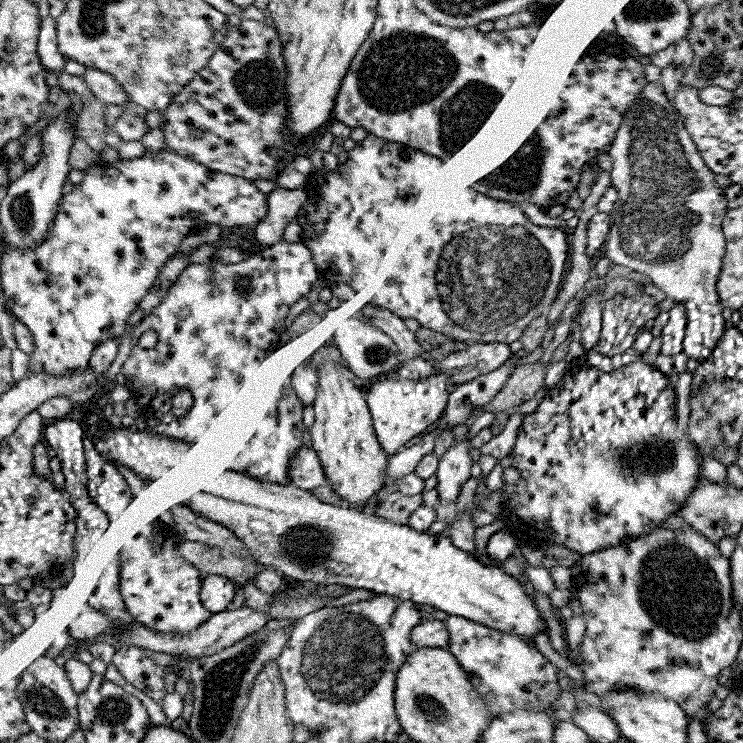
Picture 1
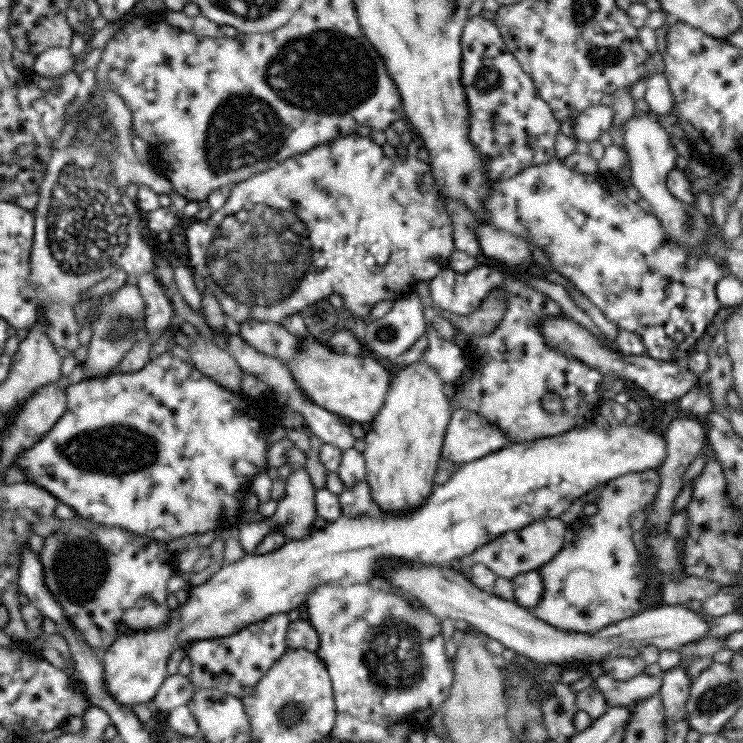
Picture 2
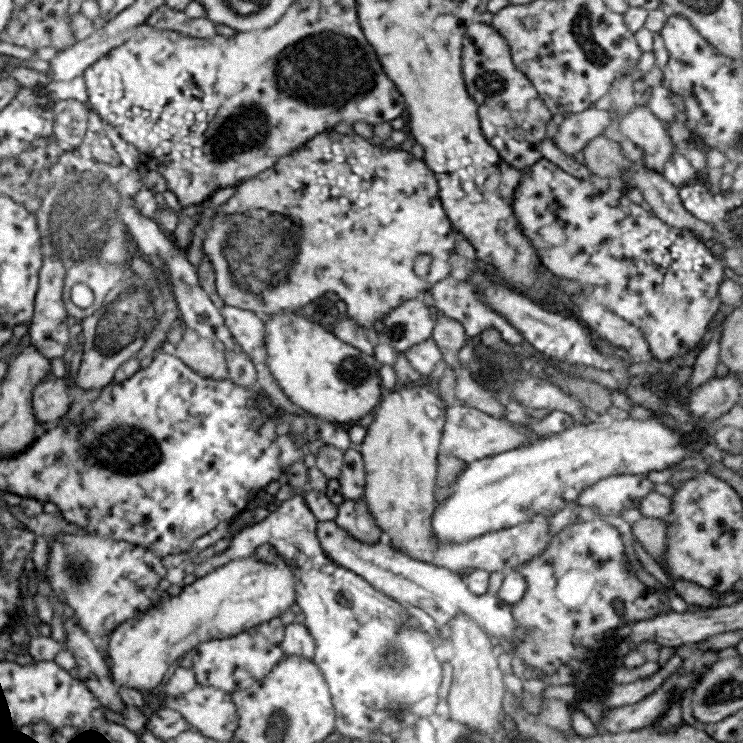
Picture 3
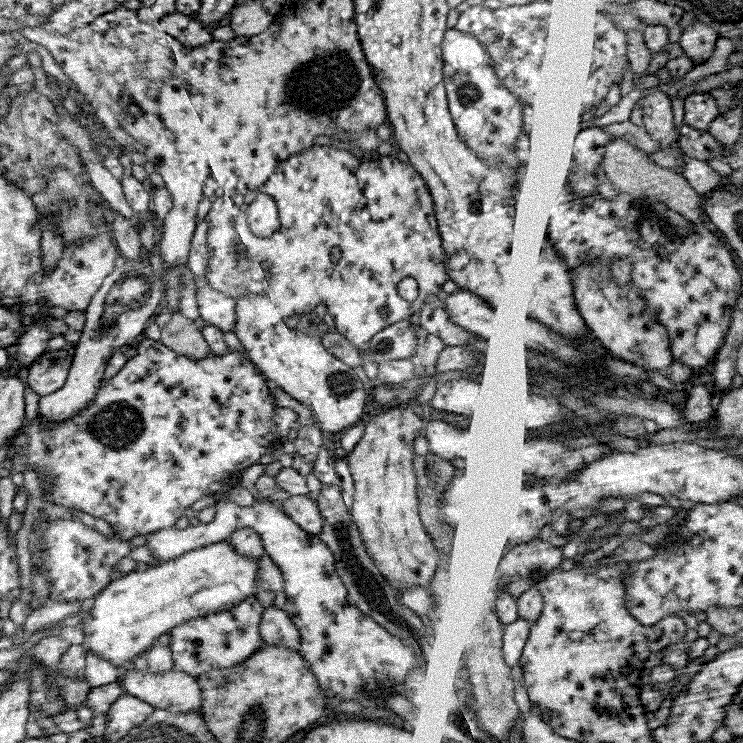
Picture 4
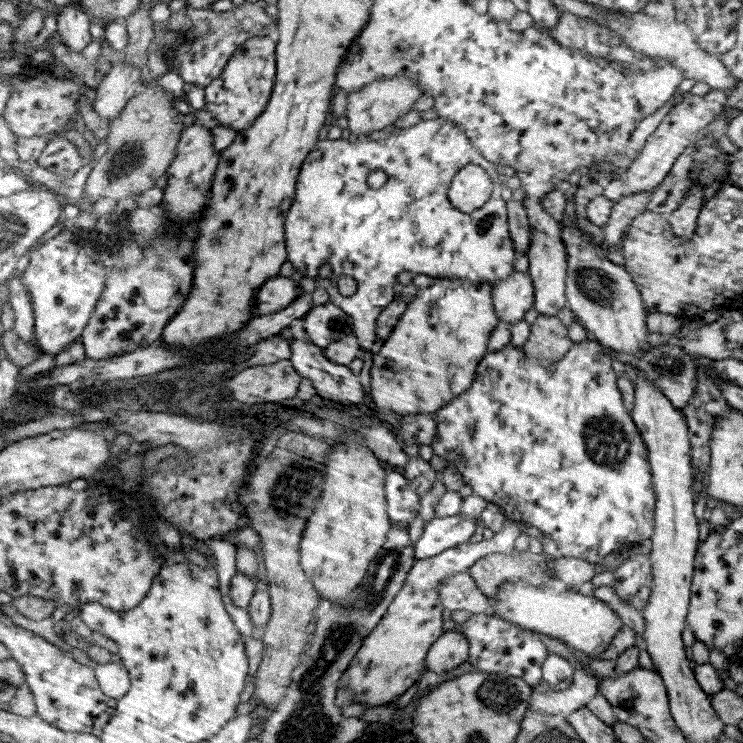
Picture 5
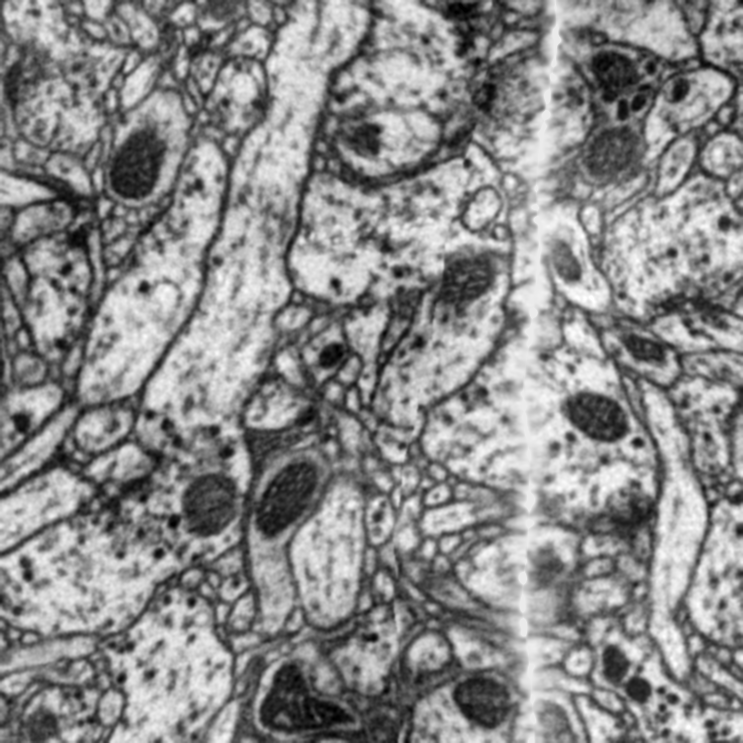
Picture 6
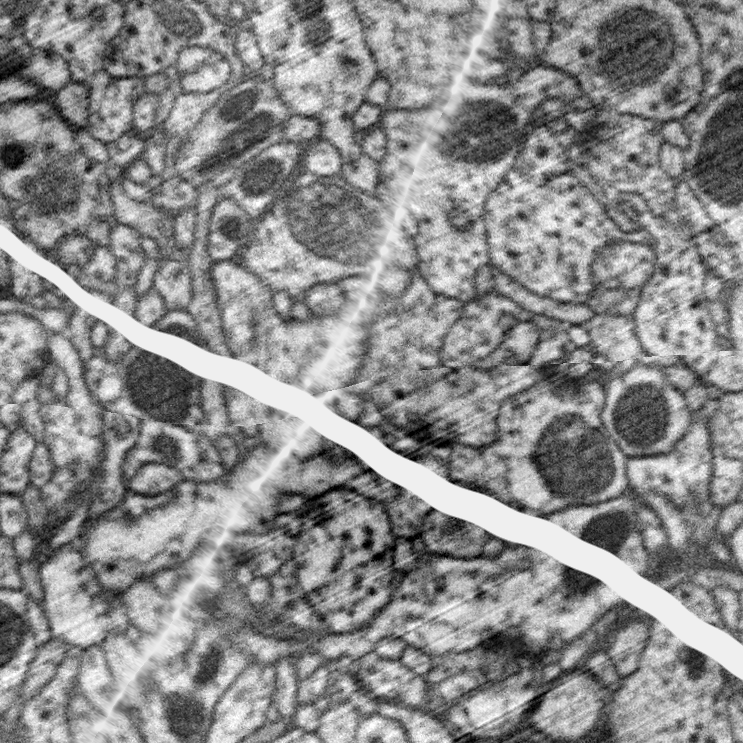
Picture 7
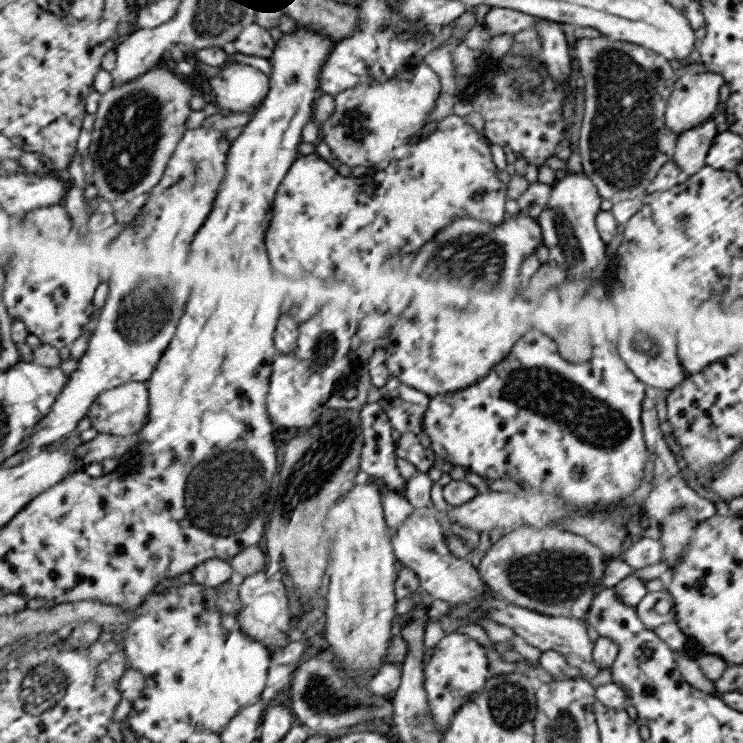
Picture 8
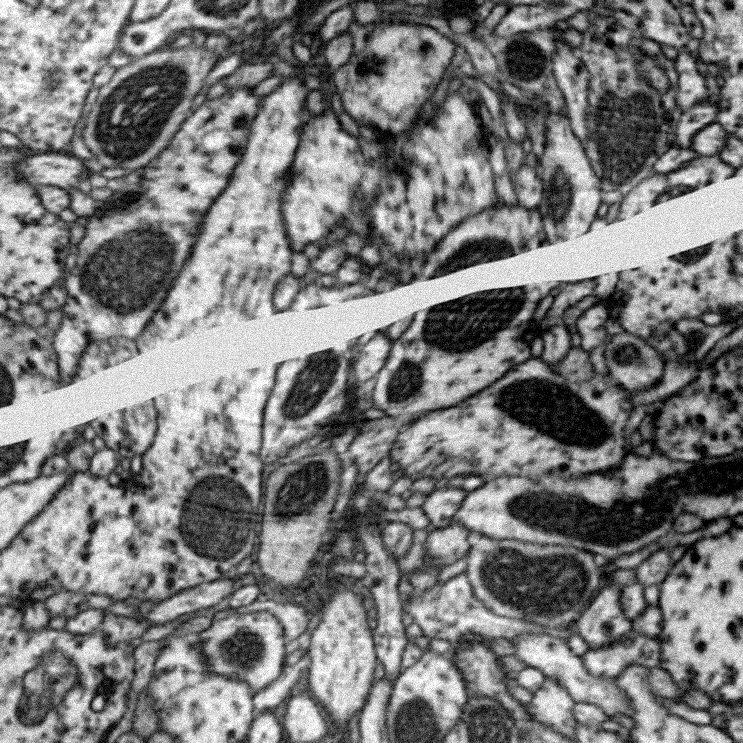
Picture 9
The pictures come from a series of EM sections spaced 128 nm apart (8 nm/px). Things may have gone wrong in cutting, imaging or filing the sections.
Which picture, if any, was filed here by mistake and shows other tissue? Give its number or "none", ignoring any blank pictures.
7

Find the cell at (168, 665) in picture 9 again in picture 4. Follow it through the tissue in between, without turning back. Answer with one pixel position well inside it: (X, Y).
(581, 615)

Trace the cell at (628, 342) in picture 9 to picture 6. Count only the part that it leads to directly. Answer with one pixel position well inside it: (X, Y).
(641, 351)

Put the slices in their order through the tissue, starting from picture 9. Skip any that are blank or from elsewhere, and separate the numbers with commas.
9, 8, 6, 5, 4, 3, 2, 1

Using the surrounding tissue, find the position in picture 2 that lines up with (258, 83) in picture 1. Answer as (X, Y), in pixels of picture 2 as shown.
(474, 79)

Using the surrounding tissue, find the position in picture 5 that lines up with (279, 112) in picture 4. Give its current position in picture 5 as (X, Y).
(462, 88)

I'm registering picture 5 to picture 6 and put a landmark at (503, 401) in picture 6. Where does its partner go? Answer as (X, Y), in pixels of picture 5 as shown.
(504, 408)

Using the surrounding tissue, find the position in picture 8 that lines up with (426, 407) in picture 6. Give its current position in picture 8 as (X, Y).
(438, 402)

